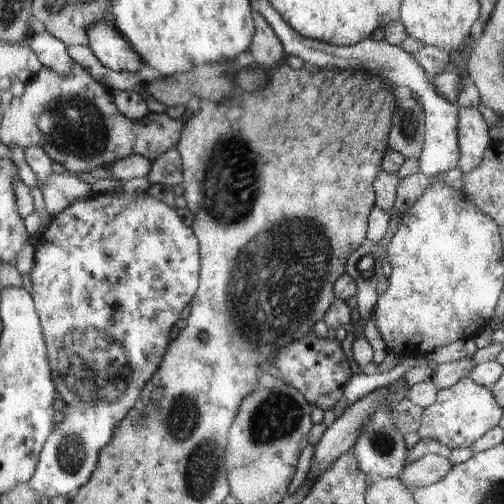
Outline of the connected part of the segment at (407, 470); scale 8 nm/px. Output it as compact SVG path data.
M428 453L405 464L399 479L411 490L442 480L453 465L444 456Z

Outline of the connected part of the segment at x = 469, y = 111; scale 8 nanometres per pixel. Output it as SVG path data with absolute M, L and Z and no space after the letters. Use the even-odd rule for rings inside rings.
M477 107L459 109L459 166L467 173L482 160L484 151L491 145L489 124Z

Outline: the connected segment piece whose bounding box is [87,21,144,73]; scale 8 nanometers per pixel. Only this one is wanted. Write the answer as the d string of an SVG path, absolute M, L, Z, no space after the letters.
M98 21L87 28L87 45L94 56L113 71L140 71L144 64L139 54L122 36L116 36L116 30L108 28L106 23L108 21Z

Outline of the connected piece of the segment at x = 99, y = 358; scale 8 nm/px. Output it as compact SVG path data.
M91 193L82 200L74 201L66 210L51 217L44 231L40 234L39 242L35 244L34 266L30 271L29 279L32 283L30 293L36 296L35 308L40 308L39 320L44 320L44 336L48 336L47 356L52 356L52 376L56 385L56 392L62 396L65 406L61 412L60 422L51 432L51 438L47 440L39 456L38 468L29 480L30 486L36 495L46 496L50 500L54 496L76 496L78 490L90 480L90 474L94 472L98 464L100 450L110 442L116 426L122 422L122 418L128 416L130 410L139 402L141 392L152 380L163 362L168 342L170 342L170 328L174 322L180 320L180 312L184 306L196 296L198 288L198 272L200 270L200 255L202 249L198 246L198 237L188 226L182 224L178 212L163 201L145 193Z

